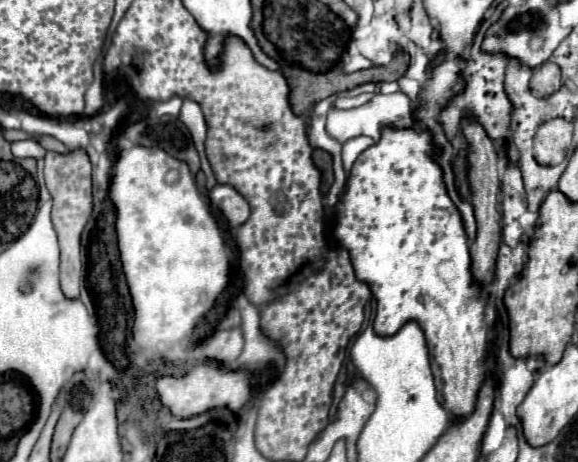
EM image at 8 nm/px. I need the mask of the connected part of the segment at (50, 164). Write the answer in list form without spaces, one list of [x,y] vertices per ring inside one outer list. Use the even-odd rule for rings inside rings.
[[[48,151],[44,157],[44,177],[46,177],[46,187],[50,189],[50,195],[54,199],[52,221],[54,221],[58,241],[60,241],[60,251],[62,251],[60,287],[68,299],[78,299],[80,297],[80,291],[78,291],[80,287],[80,233],[92,209],[90,161],[88,161],[86,151],[74,151],[68,155]]]

